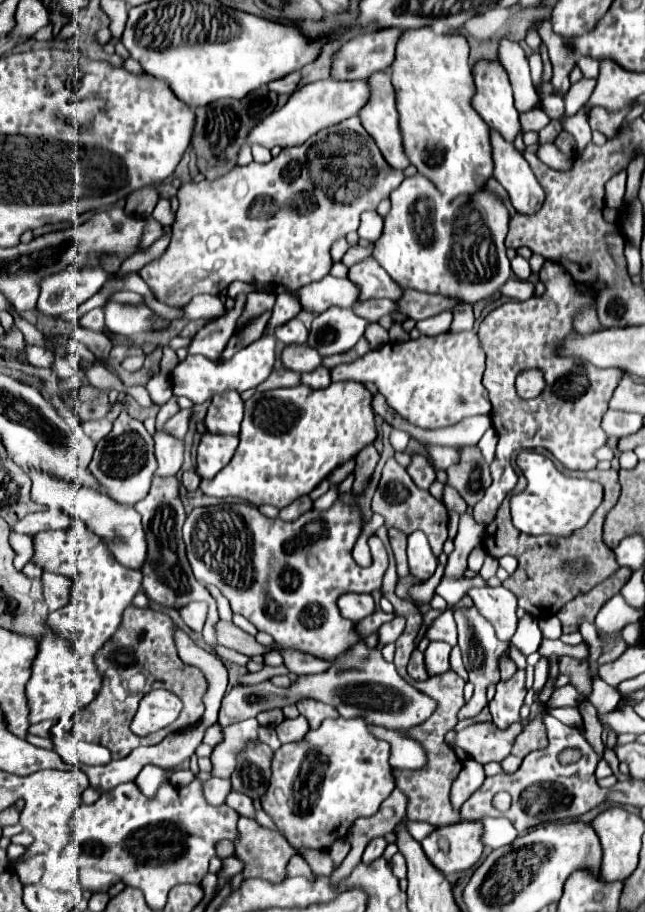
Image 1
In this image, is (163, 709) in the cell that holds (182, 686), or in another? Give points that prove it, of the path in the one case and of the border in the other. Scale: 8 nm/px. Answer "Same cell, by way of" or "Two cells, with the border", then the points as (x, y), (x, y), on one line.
Two cells, with the border (168, 728), (180, 719), (181, 712), (183, 711), (183, 701), (173, 691), (165, 690), (165, 688), (154, 690)

